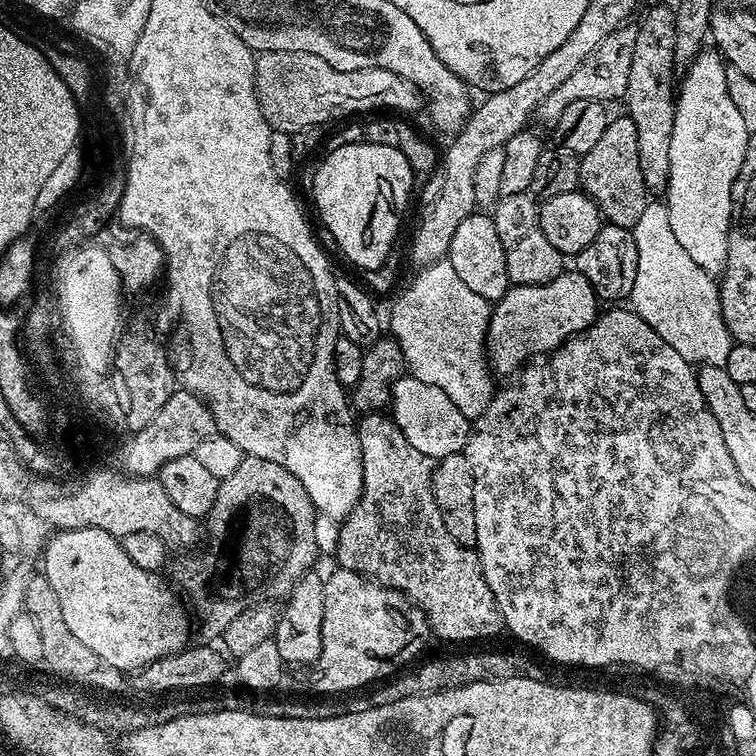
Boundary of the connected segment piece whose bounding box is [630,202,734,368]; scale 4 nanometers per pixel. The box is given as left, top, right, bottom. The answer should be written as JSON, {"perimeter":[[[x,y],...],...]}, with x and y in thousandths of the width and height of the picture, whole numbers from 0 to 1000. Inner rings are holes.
{"perimeter":[[[858,267],[849,278],[849,288],[844,288],[833,306],[844,325],[844,364],[839,366],[839,384],[833,393],[835,411],[843,413],[873,446],[886,452],[886,458],[892,458],[892,463],[897,463],[897,468],[902,468],[911,481],[958,485],[971,451],[952,414],[948,372],[934,357],[929,357],[929,352],[923,352],[923,347],[918,347],[918,341],[902,331],[897,315],[892,315],[892,304],[886,304],[882,269]]]}

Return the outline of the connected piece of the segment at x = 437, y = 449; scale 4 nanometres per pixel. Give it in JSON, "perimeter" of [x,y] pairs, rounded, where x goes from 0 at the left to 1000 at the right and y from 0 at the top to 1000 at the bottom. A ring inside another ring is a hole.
{"perimeter":[[[544,495],[530,496],[519,508],[516,550],[524,562],[537,574],[537,585],[550,591],[557,601],[563,601],[574,611],[590,606],[590,601],[612,598],[619,587],[622,557],[579,511],[569,511],[563,505],[553,505]]]}

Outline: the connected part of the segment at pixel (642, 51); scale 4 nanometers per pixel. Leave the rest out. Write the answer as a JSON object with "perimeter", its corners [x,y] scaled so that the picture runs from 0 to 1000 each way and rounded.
{"perimeter":[[[868,5],[854,16],[845,22],[847,32],[840,33],[839,82],[833,87],[828,148],[844,167],[844,204],[852,243],[864,255],[877,255],[882,250],[886,230],[886,177],[892,172],[892,118],[897,111],[897,89],[893,82],[893,15],[878,5]]]}

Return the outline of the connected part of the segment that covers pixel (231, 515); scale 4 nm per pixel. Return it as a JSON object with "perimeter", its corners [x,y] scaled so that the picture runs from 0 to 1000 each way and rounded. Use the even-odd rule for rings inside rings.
{"perimeter":[[[324,603],[323,608],[304,627],[304,632],[291,636],[288,659],[283,659],[283,669],[278,669],[272,684],[275,692],[275,721],[266,735],[249,741],[243,746],[243,758],[238,762],[238,772],[243,776],[242,787],[249,787],[247,798],[253,808],[265,819],[265,836],[271,848],[280,849],[295,843],[304,823],[320,812],[327,804],[351,796],[365,796],[365,792],[380,790],[401,762],[414,750],[421,739],[415,717],[415,690],[419,685],[418,671],[405,653],[405,643],[399,643],[378,622],[378,616],[368,616],[361,608],[348,608],[340,603]]]}

